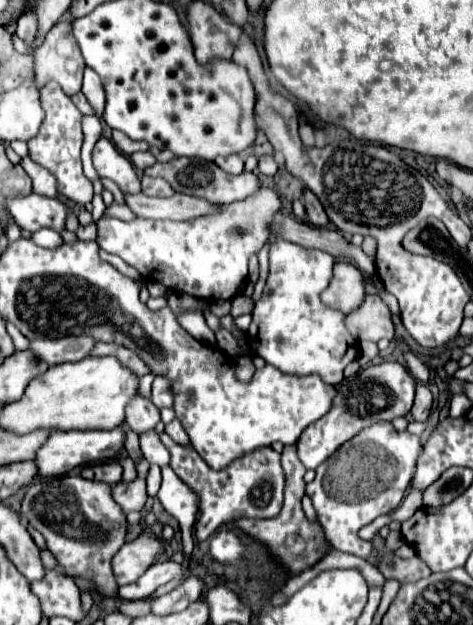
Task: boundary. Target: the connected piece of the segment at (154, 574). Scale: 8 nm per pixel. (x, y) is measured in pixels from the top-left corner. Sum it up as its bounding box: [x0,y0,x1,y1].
[118,561,192,601]

